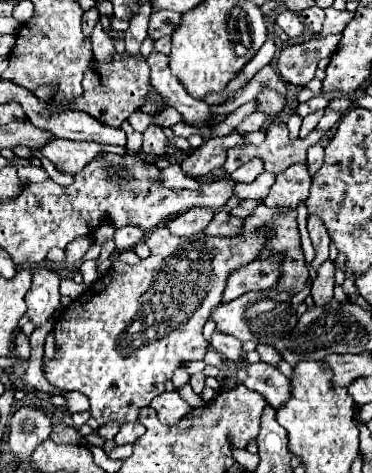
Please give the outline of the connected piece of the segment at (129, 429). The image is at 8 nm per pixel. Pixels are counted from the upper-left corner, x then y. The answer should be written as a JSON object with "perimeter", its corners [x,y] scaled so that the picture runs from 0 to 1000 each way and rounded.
{"perimeter":[[[371,890],[366,894],[333,894],[323,903],[323,911],[317,911],[317,920],[306,924],[306,937],[312,937],[312,945],[339,941],[349,928],[371,928],[387,911],[392,911],[392,903],[382,894],[371,894]]]}

